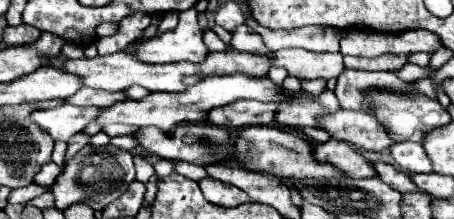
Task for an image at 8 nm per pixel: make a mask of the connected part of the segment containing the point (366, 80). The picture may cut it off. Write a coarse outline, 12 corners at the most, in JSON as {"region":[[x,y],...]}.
{"region":[[343,69],[335,95],[343,109],[373,111],[363,91],[393,87],[409,91],[409,83],[387,71]]}

